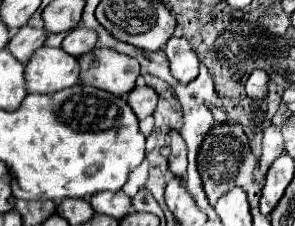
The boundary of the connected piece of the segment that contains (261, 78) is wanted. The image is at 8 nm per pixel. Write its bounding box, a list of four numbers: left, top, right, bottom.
[245,71,269,99]

